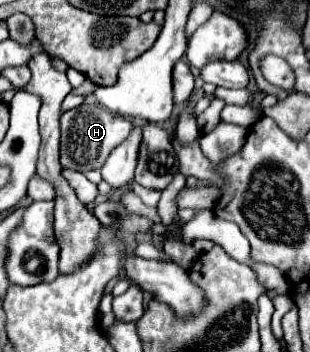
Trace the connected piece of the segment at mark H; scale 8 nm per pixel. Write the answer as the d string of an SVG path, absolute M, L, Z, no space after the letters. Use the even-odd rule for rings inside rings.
M86 97L86 101L80 107L70 109L60 117L60 127L62 127L62 143L60 143L62 167L72 167L76 171L86 173L90 169L102 169L110 151L128 137L134 125L132 121L106 111L92 97Z

